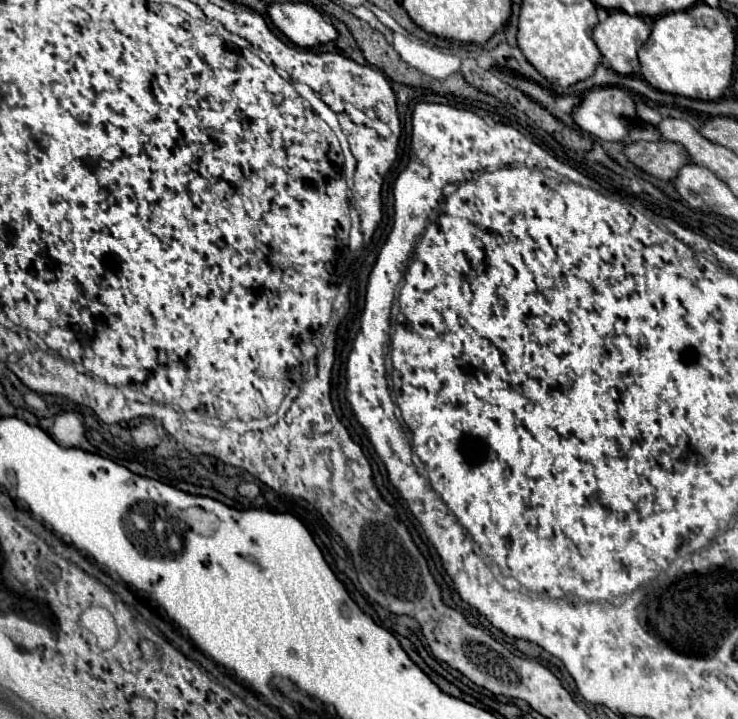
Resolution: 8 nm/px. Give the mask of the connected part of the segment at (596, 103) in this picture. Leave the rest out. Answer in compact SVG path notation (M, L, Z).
M594 88L586 92L582 102L574 108L572 116L582 130L600 140L610 140L610 142L622 142L630 134L630 130L640 122L632 94L622 88Z

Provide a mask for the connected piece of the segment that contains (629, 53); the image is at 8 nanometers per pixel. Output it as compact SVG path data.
M600 7L598 8L598 19L598 26L592 32L592 40L596 42L596 46L598 46L600 54L602 54L602 64L607 68L612 68L618 74L624 74L624 76L638 74L640 72L638 70L640 62L638 62L636 52L646 42L646 38L650 36L650 30L644 24L644 20L638 18L638 16L630 16L630 14L626 14L621 10L610 11Z

